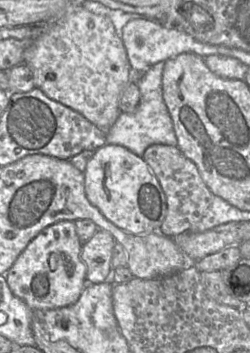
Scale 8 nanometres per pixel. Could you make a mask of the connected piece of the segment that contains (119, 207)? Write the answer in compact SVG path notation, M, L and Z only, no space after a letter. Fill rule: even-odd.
M105 144L96 149L84 171L85 194L89 202L119 229L133 235L159 230L166 216L164 192L142 157L120 145Z

